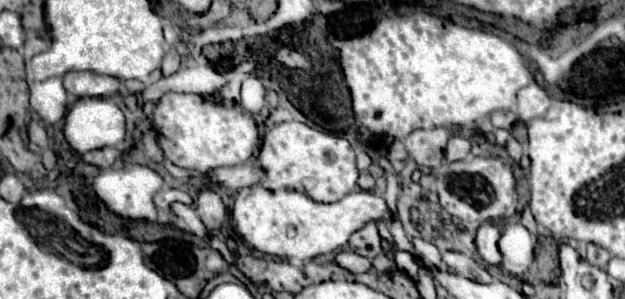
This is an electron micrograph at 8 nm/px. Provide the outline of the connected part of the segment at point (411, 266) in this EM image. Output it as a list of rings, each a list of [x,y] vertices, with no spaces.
[[[397,252],[395,254],[395,264],[397,264],[397,268],[401,270],[401,272],[405,272],[405,274],[409,274],[411,278],[415,278],[419,272],[421,272],[421,268],[419,268],[419,264],[415,262],[415,258],[409,254],[409,252]]]

